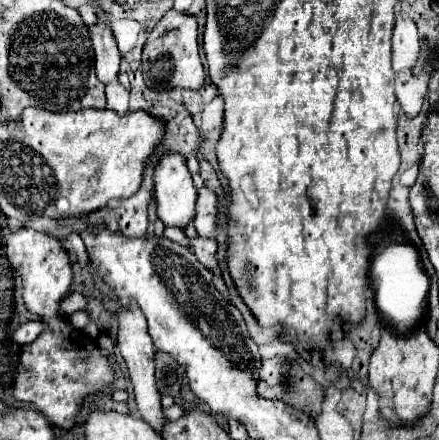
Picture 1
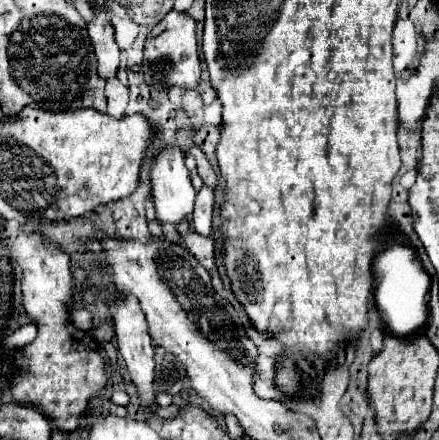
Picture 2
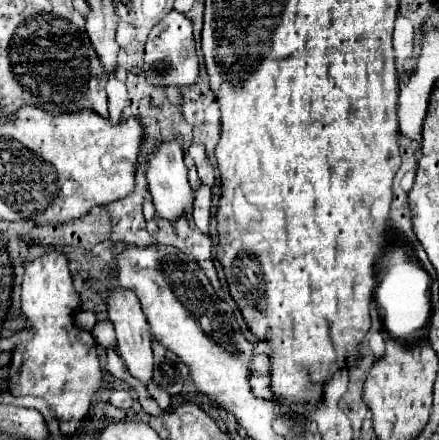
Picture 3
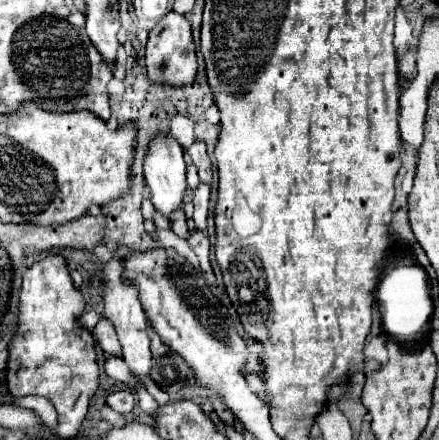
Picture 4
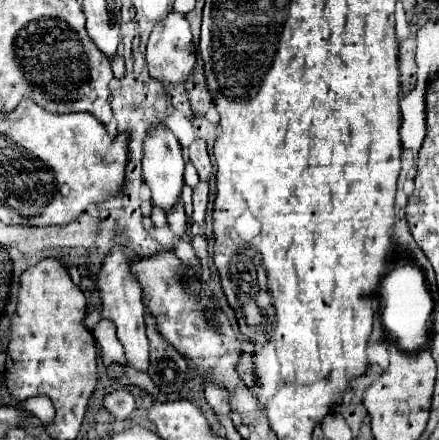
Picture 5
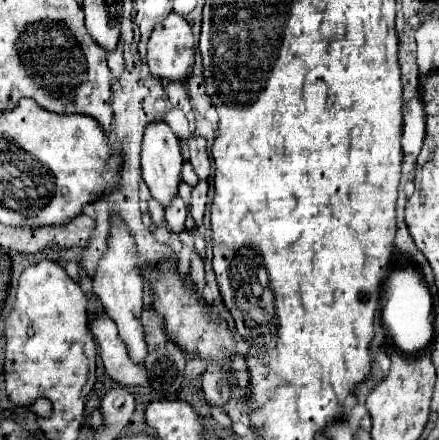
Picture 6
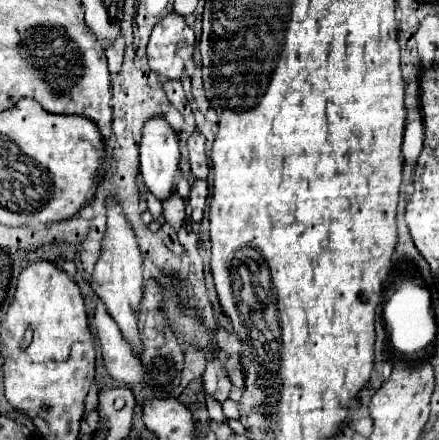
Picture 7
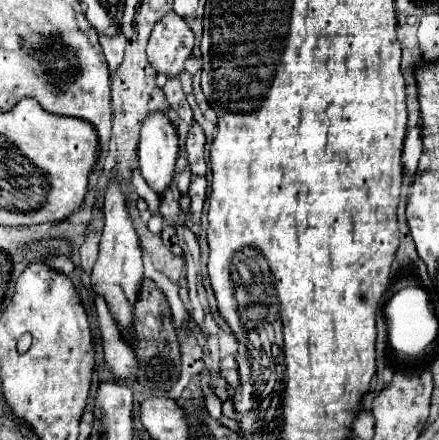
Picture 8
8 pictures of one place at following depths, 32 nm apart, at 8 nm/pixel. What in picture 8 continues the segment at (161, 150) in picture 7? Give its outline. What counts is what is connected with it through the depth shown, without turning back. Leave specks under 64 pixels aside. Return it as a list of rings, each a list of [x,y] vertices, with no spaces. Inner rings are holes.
[[[164,114],[148,116],[138,144],[138,168],[148,186],[162,198],[174,180],[178,134]]]

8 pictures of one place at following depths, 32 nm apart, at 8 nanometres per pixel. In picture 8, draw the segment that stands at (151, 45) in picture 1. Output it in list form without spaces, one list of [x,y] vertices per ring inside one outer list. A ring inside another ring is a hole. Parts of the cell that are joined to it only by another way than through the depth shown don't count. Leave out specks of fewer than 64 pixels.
[[[168,12],[152,28],[150,42],[148,42],[148,62],[158,74],[166,74],[168,78],[176,78],[184,70],[184,62],[190,58],[192,46],[194,46],[194,32],[188,28],[188,24],[184,22],[182,16],[178,16],[176,12]]]

